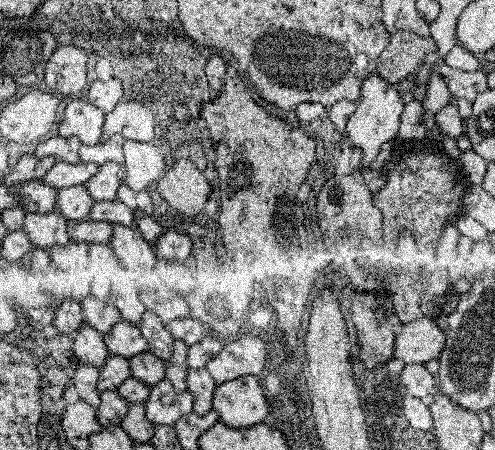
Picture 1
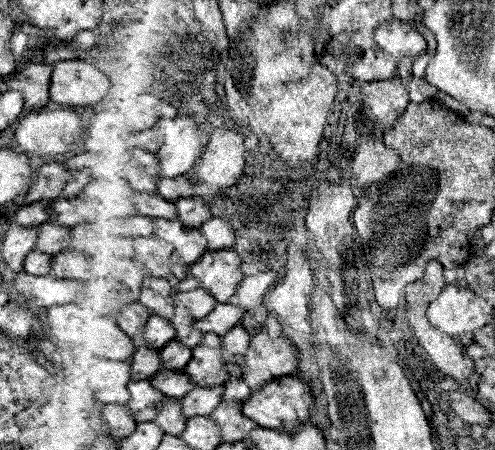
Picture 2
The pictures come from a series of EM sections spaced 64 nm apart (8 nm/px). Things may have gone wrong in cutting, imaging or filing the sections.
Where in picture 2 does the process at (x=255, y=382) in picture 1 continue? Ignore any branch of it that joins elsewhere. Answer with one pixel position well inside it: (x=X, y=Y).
(x=288, y=403)

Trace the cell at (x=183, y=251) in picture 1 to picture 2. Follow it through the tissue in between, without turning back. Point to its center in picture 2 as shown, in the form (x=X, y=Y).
(x=219, y=235)

